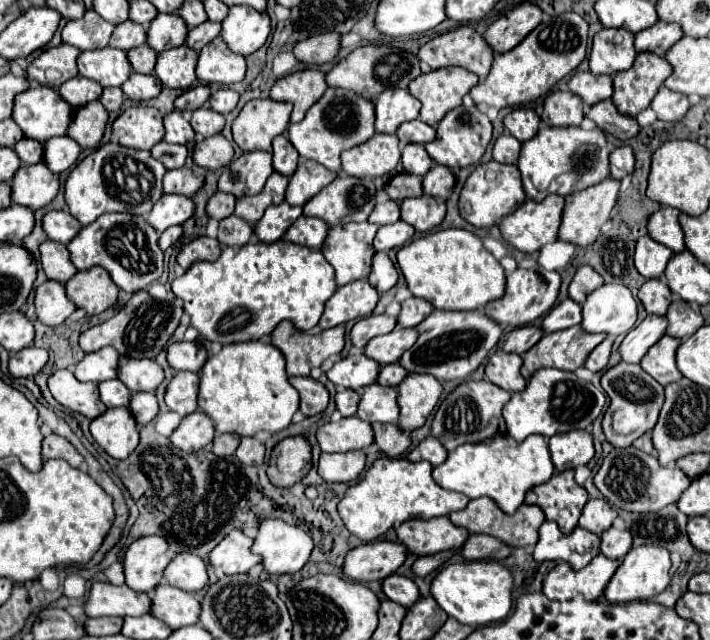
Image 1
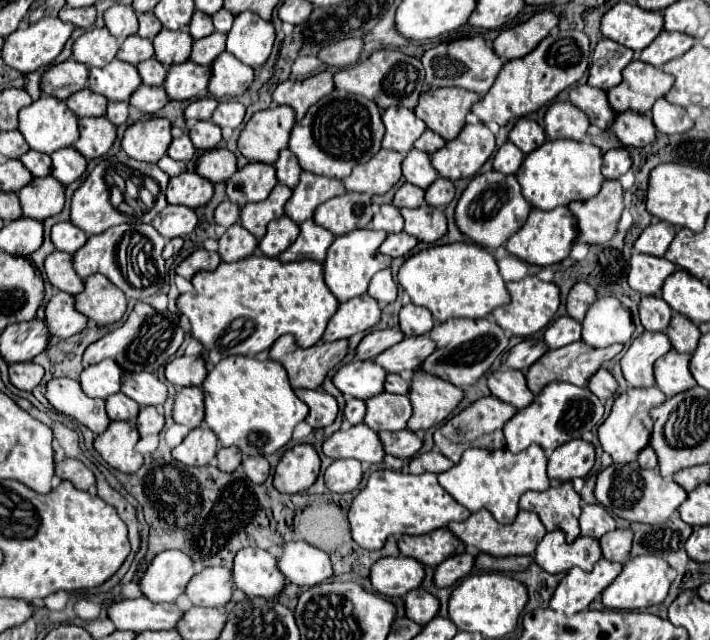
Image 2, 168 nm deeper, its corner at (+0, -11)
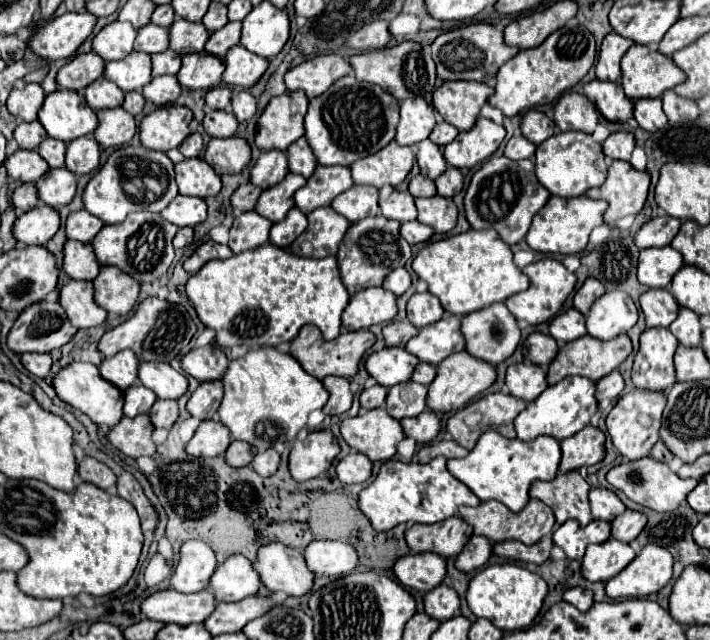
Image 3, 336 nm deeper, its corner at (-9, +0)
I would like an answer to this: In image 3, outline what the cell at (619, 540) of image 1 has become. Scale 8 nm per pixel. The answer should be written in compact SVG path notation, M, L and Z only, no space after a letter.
M626 510L622 516L618 516L612 522L612 538L620 540L620 542L632 542L642 532L644 524L646 524L644 514Z

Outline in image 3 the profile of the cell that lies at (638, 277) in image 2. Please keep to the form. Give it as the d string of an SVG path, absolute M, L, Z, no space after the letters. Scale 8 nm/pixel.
M672 246L646 248L638 258L638 282L648 288L664 288L682 268L684 258Z

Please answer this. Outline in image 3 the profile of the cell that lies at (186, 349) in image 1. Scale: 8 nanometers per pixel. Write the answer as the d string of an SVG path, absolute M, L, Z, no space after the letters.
M208 344L202 348L194 348L186 356L182 356L180 366L198 382L220 380L228 368L228 358L216 344Z

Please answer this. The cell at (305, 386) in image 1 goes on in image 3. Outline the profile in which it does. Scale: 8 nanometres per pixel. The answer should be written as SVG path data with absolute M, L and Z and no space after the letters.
M326 376L322 380L322 384L330 394L326 406L322 408L324 414L338 416L338 414L344 414L346 410L350 410L350 406L352 406L352 390L350 390L350 382L346 378Z

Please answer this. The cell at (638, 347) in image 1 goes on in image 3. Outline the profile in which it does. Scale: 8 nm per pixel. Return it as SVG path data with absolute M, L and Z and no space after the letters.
M646 328L640 334L640 348L634 358L632 382L636 388L666 390L676 382L672 356L678 346L668 328Z

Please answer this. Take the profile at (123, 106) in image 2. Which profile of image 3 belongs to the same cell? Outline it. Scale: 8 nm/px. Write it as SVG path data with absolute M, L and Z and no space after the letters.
M126 92L126 98L124 98L124 104L122 108L126 112L130 112L132 116L136 116L144 106L144 96L140 92Z

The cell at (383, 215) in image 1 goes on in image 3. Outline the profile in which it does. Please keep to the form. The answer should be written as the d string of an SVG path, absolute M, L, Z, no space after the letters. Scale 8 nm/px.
M394 190L388 200L380 202L380 210L386 218L398 220L398 222L408 222L416 218L416 206L414 206L414 196L410 192Z

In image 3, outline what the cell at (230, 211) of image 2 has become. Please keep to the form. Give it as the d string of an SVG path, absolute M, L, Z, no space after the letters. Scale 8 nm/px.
M242 184L240 188L236 188L236 192L232 194L230 198L230 204L234 210L240 210L240 212L248 212L248 210L254 210L256 206L256 200L260 196L260 188L258 186L252 186L252 184Z

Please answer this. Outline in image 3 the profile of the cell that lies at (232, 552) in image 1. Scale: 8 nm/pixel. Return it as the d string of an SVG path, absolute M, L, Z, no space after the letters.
M280 542L264 544L252 562L260 582L270 592L286 592L286 596L304 596L312 588L314 574L306 568L300 550Z

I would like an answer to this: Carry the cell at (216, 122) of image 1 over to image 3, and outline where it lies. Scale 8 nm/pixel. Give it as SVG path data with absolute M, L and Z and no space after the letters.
M218 110L204 116L204 130L212 138L228 138L236 132L236 128L238 128L238 120L228 110Z

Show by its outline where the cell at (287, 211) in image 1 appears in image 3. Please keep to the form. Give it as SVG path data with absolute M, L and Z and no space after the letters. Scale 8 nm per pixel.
M292 208L282 222L276 222L272 226L270 242L280 248L290 248L290 244L306 230L306 226L308 226L306 216L298 208Z

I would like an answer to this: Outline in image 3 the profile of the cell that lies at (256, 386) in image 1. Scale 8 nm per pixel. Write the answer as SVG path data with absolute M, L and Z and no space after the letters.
M272 346L248 350L246 356L230 360L224 376L224 398L218 408L218 418L228 426L232 438L244 440L258 452L292 440L306 426L308 414L328 402L328 392L322 382L302 370L298 360L282 354Z

